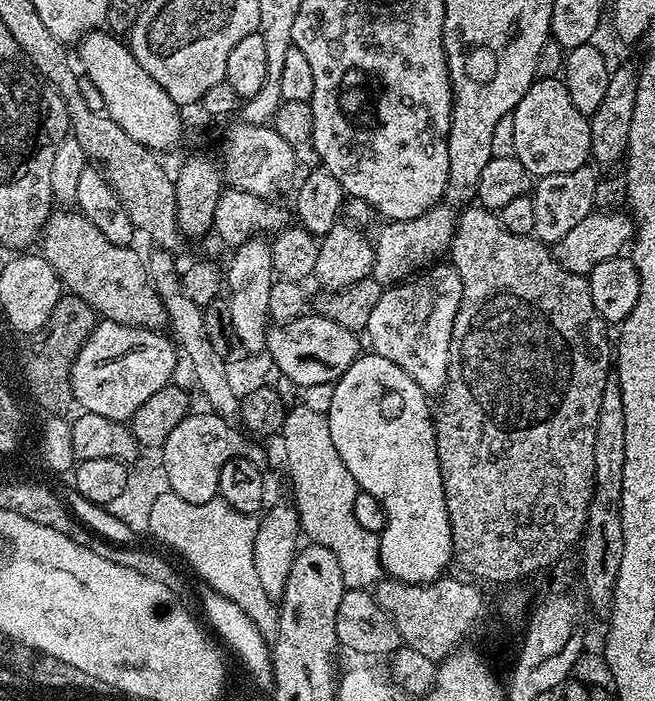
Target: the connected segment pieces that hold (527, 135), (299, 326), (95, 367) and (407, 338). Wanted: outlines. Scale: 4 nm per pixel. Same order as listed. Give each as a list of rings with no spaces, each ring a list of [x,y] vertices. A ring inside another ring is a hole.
[[[551,76],[535,80],[530,90],[522,94],[522,102],[518,102],[511,118],[514,122],[512,155],[526,166],[533,178],[570,174],[570,170],[578,170],[589,163],[592,154],[589,117],[574,106],[563,79]]]
[[[305,314],[269,327],[266,356],[272,359],[269,361],[275,368],[282,370],[282,374],[296,384],[297,389],[323,383],[335,385],[361,355],[360,340],[357,333],[346,330],[346,326],[338,326],[338,322],[330,322],[330,318]]]
[[[101,319],[78,350],[72,363],[72,398],[86,412],[102,414],[102,418],[131,421],[132,415],[158,390],[173,383],[178,348],[160,330],[122,326]]]
[[[437,262],[401,283],[385,287],[366,329],[371,351],[406,370],[425,394],[443,392],[448,382],[454,318],[463,297],[462,278],[451,262]]]

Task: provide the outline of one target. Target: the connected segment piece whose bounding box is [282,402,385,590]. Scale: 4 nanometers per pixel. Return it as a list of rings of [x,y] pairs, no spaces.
[[[303,402],[292,407],[285,411],[282,437],[300,531],[311,543],[334,550],[334,558],[338,558],[338,566],[342,566],[345,589],[375,589],[385,575],[380,564],[380,537],[375,532],[362,530],[358,518],[354,518],[354,498],[358,491],[354,474],[346,470],[346,462],[342,462],[338,450],[334,450],[327,415],[310,410]]]

